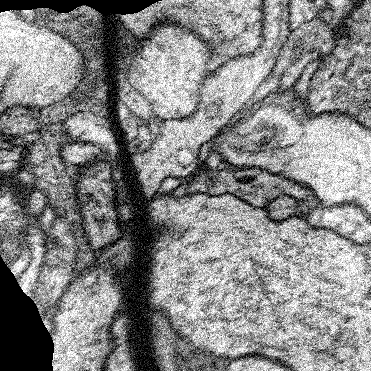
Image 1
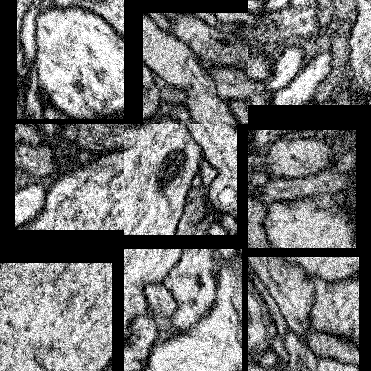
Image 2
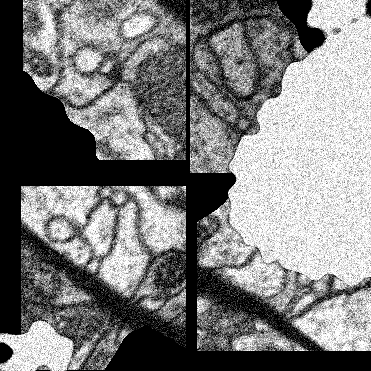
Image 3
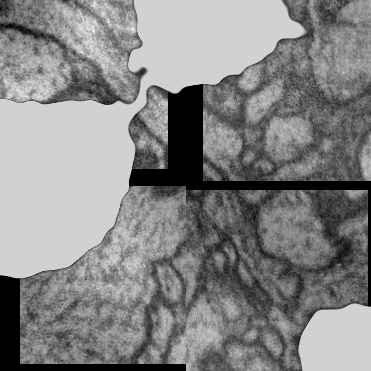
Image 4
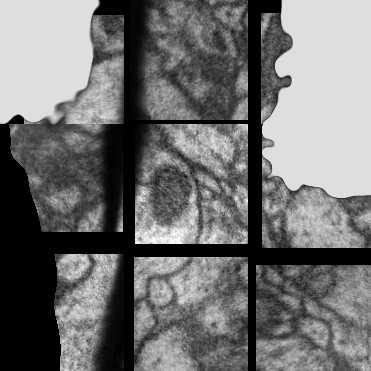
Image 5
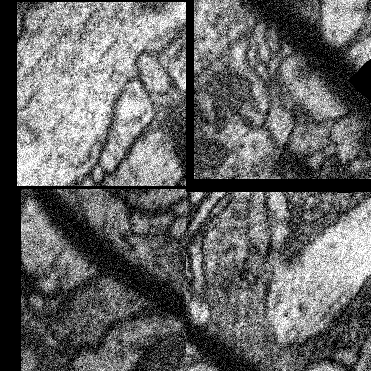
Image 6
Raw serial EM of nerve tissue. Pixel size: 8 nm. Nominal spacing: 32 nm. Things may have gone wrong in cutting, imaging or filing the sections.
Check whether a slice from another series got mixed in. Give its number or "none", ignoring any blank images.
3

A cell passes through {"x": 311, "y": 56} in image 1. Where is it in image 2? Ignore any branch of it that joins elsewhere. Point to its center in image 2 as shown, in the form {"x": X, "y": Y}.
{"x": 277, "y": 344}

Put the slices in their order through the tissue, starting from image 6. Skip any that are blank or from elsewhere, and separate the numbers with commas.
6, 5, 4, 2, 1

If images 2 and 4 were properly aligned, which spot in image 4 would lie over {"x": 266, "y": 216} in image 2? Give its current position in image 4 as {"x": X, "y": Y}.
{"x": 259, "y": 220}

